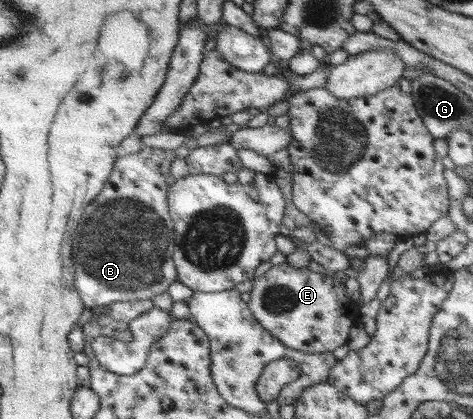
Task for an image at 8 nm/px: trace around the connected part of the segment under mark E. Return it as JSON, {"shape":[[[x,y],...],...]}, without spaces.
{"shape":[[[279,264],[277,266],[266,266],[260,275],[251,281],[253,288],[252,296],[248,302],[251,313],[263,328],[267,329],[275,338],[283,341],[289,348],[299,349],[309,353],[333,352],[335,348],[349,343],[349,334],[358,322],[357,318],[351,316],[349,308],[353,308],[351,300],[341,300],[341,296],[347,296],[345,283],[336,277],[327,276],[313,272],[311,268],[295,268],[291,264]]]}

